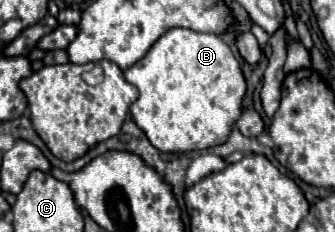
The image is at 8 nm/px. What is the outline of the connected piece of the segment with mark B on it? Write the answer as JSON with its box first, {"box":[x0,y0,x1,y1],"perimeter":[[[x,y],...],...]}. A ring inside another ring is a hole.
{"box":[124,27,246,153],"perimeter":[[[182,27],[170,29],[152,45],[146,57],[124,71],[124,77],[140,91],[138,99],[130,107],[130,113],[148,141],[160,151],[186,153],[192,149],[200,151],[216,147],[228,139],[228,131],[232,131],[236,119],[240,119],[242,99],[246,95],[246,79],[242,77],[240,63],[236,61],[234,53],[218,35],[196,33]]]}

